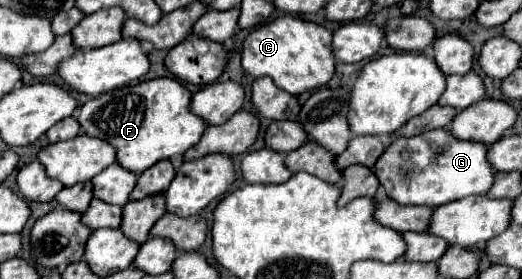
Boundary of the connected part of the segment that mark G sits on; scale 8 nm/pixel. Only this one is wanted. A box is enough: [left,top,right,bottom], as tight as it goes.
[379,129,495,207]

